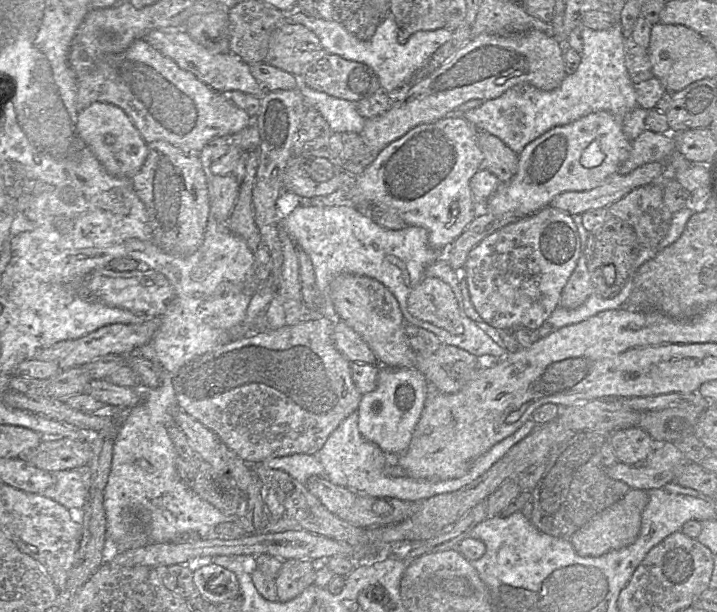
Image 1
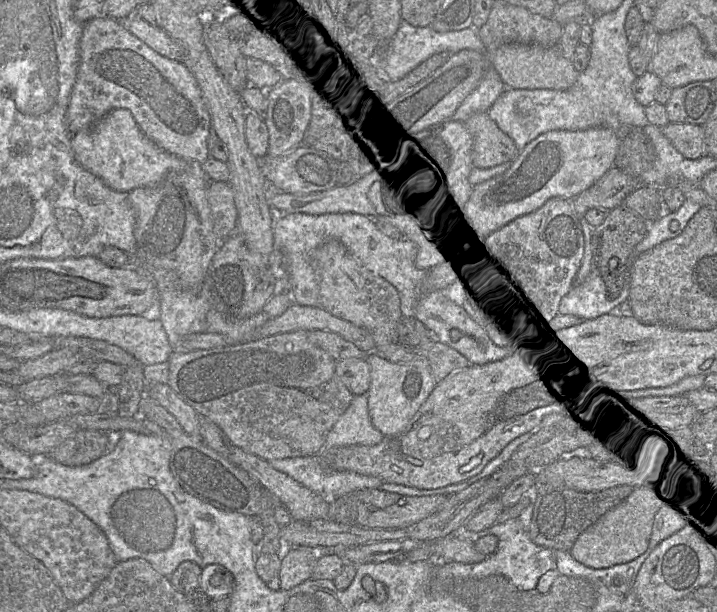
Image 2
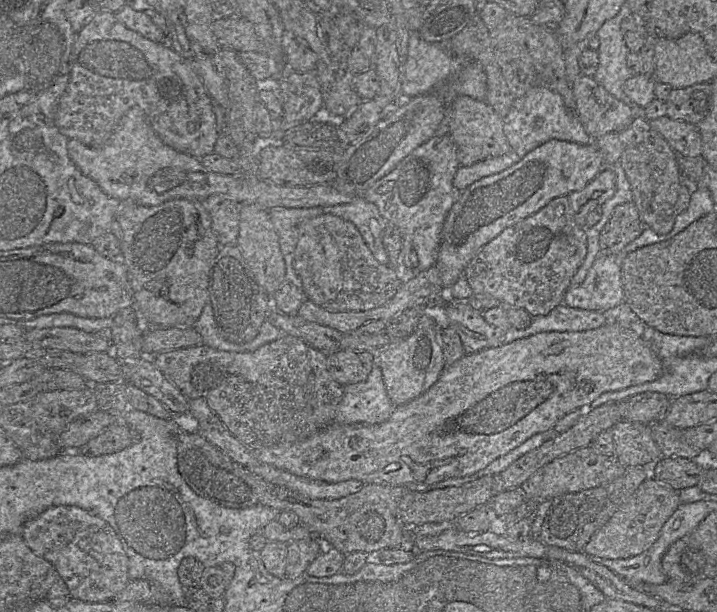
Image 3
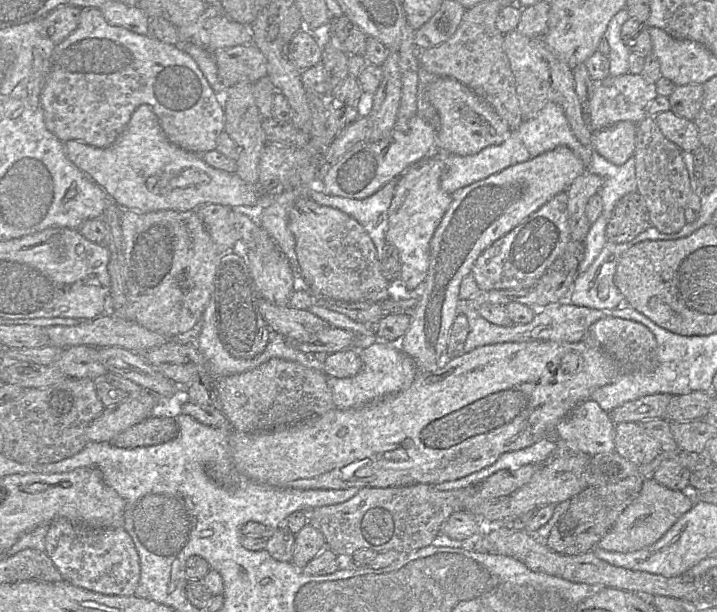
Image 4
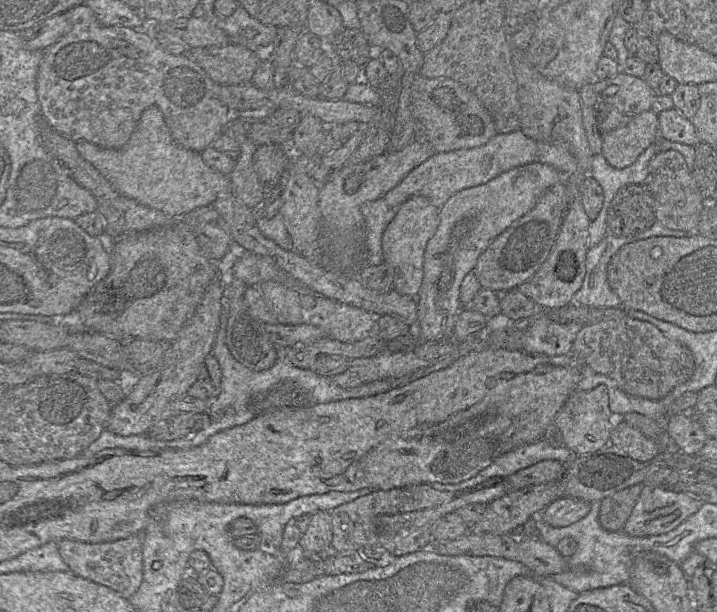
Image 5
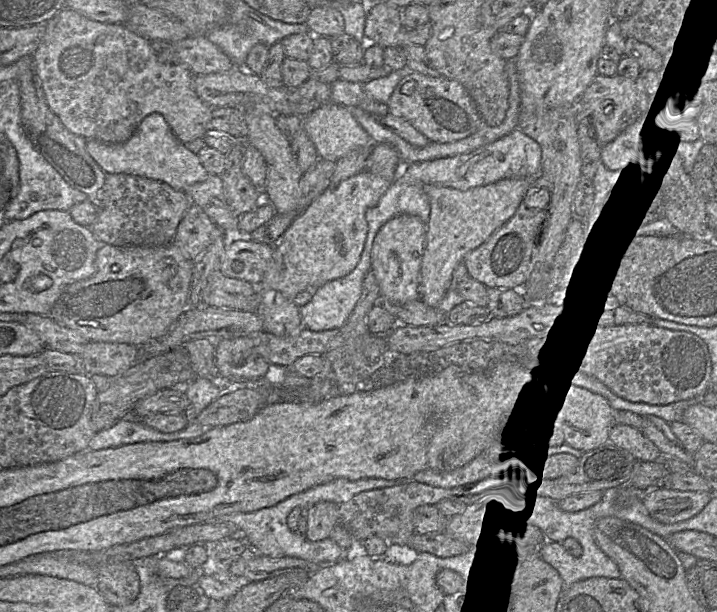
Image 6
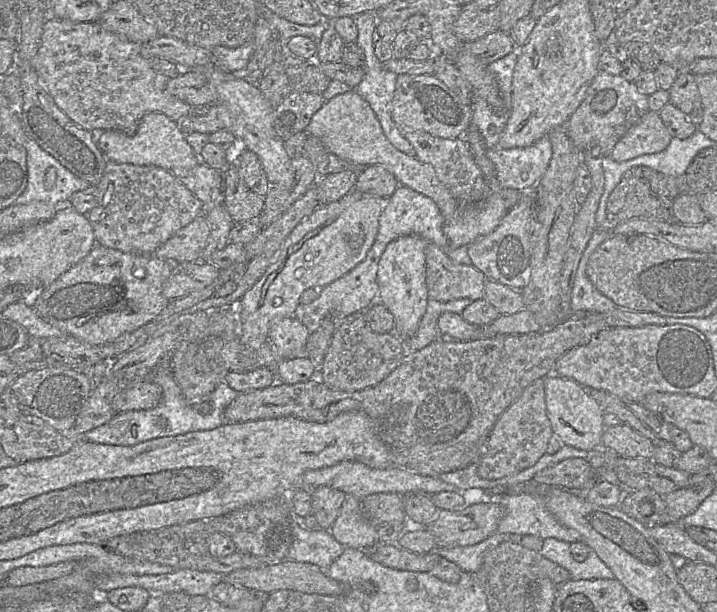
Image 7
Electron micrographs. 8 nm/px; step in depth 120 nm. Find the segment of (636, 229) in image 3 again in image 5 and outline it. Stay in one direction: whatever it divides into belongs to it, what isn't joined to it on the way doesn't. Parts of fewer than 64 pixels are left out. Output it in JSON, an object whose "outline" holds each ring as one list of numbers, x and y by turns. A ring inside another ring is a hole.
{"outline":[[627,184,615,193,606,217,606,235,634,237,655,222,653,199,644,184]]}

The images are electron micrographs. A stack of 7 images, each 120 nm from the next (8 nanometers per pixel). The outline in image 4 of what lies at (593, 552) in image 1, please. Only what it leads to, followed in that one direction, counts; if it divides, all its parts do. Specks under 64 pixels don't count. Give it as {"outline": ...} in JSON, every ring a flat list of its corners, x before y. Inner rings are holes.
{"outline":[[652,477,644,480,641,491,619,515,612,529,598,542,601,549,628,553,657,542,674,523,694,505,685,492,668,489]]}

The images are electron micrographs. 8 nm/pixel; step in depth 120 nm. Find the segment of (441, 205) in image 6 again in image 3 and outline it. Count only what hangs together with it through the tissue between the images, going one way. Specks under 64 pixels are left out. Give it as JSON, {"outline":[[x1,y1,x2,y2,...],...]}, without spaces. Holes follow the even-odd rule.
{"outline":[[551,139,532,151,509,168,479,181,461,191,461,195,450,209,441,232,439,252,435,267,439,271,444,291,448,291,464,275,464,271,475,255,504,229,538,212,552,199,582,190,605,166,602,153,596,143,588,144],[423,314,411,335,375,353,375,364,381,369,386,392,396,407,419,397,438,380,445,367,443,350,437,340,439,332,435,321]]}

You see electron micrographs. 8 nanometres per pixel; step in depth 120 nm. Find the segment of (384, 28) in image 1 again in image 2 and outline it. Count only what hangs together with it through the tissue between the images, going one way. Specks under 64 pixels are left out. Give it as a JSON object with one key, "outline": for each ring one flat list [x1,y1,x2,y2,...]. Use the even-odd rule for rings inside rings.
{"outline":[[402,21,391,43,385,51,375,50,374,55,370,58,369,65,382,85,387,87,405,77,418,65,435,54,446,53,451,55,465,49,475,50,487,55,477,30,472,27,460,31,436,32,430,27,413,27]]}

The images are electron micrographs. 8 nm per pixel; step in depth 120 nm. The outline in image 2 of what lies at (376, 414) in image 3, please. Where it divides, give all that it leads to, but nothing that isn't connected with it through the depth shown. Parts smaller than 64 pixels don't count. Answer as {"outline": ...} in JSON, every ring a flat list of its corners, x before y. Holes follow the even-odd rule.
{"outline":[[368,394,354,395,349,407,332,427,324,450,349,445,373,446,384,435,373,425,368,412]]}

